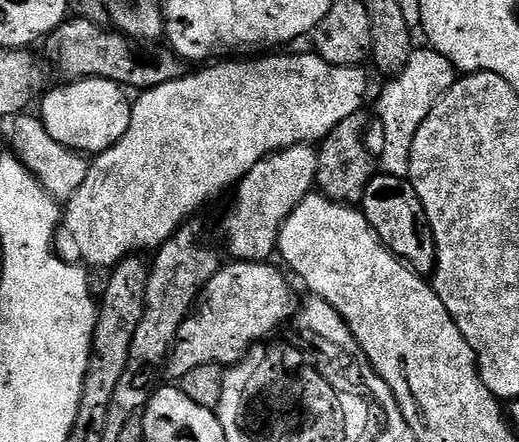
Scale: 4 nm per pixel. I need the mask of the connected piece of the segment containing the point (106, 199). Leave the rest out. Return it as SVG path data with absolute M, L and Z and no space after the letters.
M317 54L310 56L266 56L263 60L238 60L242 58L230 58L225 62L215 63L213 66L206 66L203 72L191 71L184 78L176 82L164 82L164 86L149 88L147 92L141 93L132 104L132 118L128 126L128 134L116 142L106 152L99 152L93 157L88 174L84 178L84 186L76 190L76 194L70 197L64 208L64 217L58 226L58 233L54 235L54 250L61 260L66 260L70 264L80 264L87 269L106 268L113 269L115 264L119 264L126 256L133 256L141 253L141 248L157 250L162 244L174 236L174 233L191 219L193 212L198 212L213 196L221 194L225 188L233 189L239 180L245 178L256 166L256 162L263 160L265 156L270 156L274 152L279 152L285 148L291 148L297 144L317 145L325 140L327 134L344 118L349 118L352 114L363 111L362 103L366 100L366 91L370 88L370 80L366 77L366 68L355 66L336 66L330 64Z

